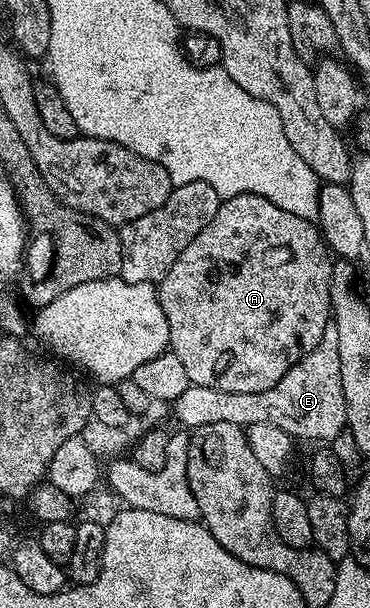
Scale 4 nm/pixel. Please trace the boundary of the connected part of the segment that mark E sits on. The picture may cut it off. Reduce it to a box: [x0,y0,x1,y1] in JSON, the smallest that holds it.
[173,323,347,443]

